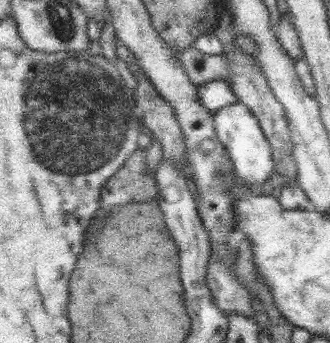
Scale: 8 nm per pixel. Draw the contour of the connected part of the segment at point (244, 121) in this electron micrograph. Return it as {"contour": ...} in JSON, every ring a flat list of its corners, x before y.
{"contour":[[239,101,238,104,233,104,218,113,216,125,221,140,225,141,230,152,229,156,236,164,238,175,258,189,270,182,271,174,277,172,274,148,256,113,247,104]]}

